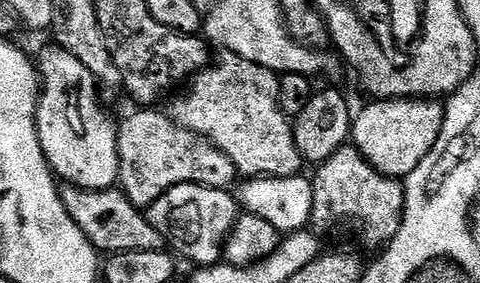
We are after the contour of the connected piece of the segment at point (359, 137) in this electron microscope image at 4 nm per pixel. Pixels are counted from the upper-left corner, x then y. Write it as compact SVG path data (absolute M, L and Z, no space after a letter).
M387 98L385 100L374 100L369 103L362 111L357 111L356 117L352 122L352 144L382 174L390 178L399 180L405 179L407 174L414 171L432 152L436 140L440 136L440 128L444 128L444 116L446 115L445 105L441 101L429 98Z

